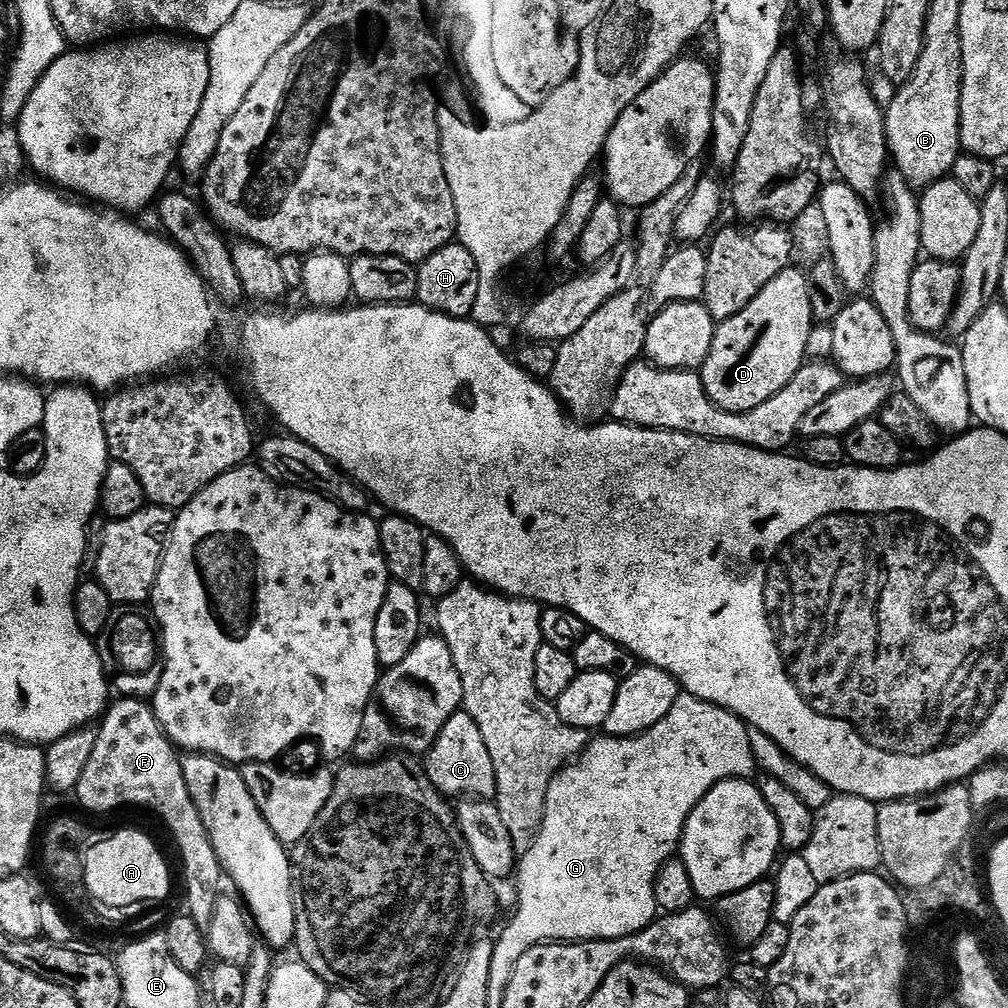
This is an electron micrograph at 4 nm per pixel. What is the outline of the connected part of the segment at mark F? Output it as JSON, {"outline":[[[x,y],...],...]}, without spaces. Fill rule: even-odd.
{"outline":[[[120,698],[117,701],[99,721],[94,750],[90,753],[90,762],[86,762],[86,771],[82,778],[78,778],[74,799],[88,812],[112,812],[123,804],[141,804],[157,812],[180,847],[180,860],[184,863],[184,892],[188,895],[187,915],[201,930],[207,929],[218,912],[216,903],[220,900],[222,869],[210,842],[210,834],[190,798],[190,790],[186,790],[181,757],[162,730],[147,699]]]}

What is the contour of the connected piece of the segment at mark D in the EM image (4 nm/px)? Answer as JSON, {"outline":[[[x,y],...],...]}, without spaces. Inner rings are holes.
{"outline":[[[796,266],[783,268],[773,280],[762,286],[758,298],[754,298],[746,310],[734,314],[734,318],[719,321],[710,354],[698,370],[706,394],[719,408],[727,412],[749,412],[754,410],[754,406],[762,406],[766,398],[774,398],[774,394],[778,394],[778,390],[782,390],[782,386],[786,386],[806,363],[806,338],[810,338],[814,326],[809,283],[809,277],[805,273],[803,276]]]}

